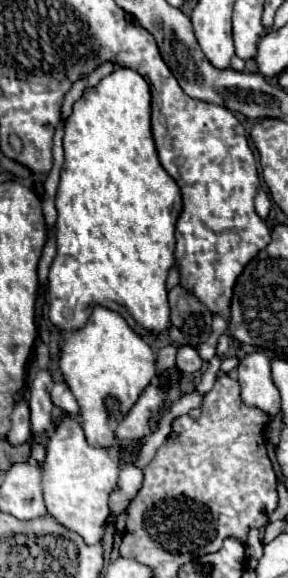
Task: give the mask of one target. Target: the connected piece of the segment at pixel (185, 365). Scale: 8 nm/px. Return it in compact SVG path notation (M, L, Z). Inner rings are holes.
M181 346L177 350L177 370L183 372L183 374L191 374L191 372L197 372L201 368L203 360L199 358L197 350L195 348L189 348L189 346Z

